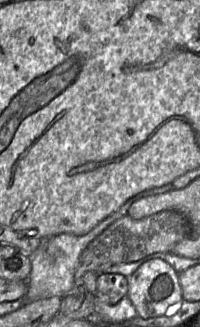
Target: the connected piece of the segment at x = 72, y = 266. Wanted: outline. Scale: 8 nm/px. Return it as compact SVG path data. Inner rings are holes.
M172 183L160 187L142 191L128 199L117 211L102 220L91 231L85 235L73 235L69 233L59 234L48 239L42 239L39 247L29 256L31 259L31 273L28 277L29 286L26 297L32 302L54 296L63 298L68 293L77 288L75 280L75 270L81 253L98 235L116 220L125 216L130 206L139 199L147 196L163 194L173 190Z

